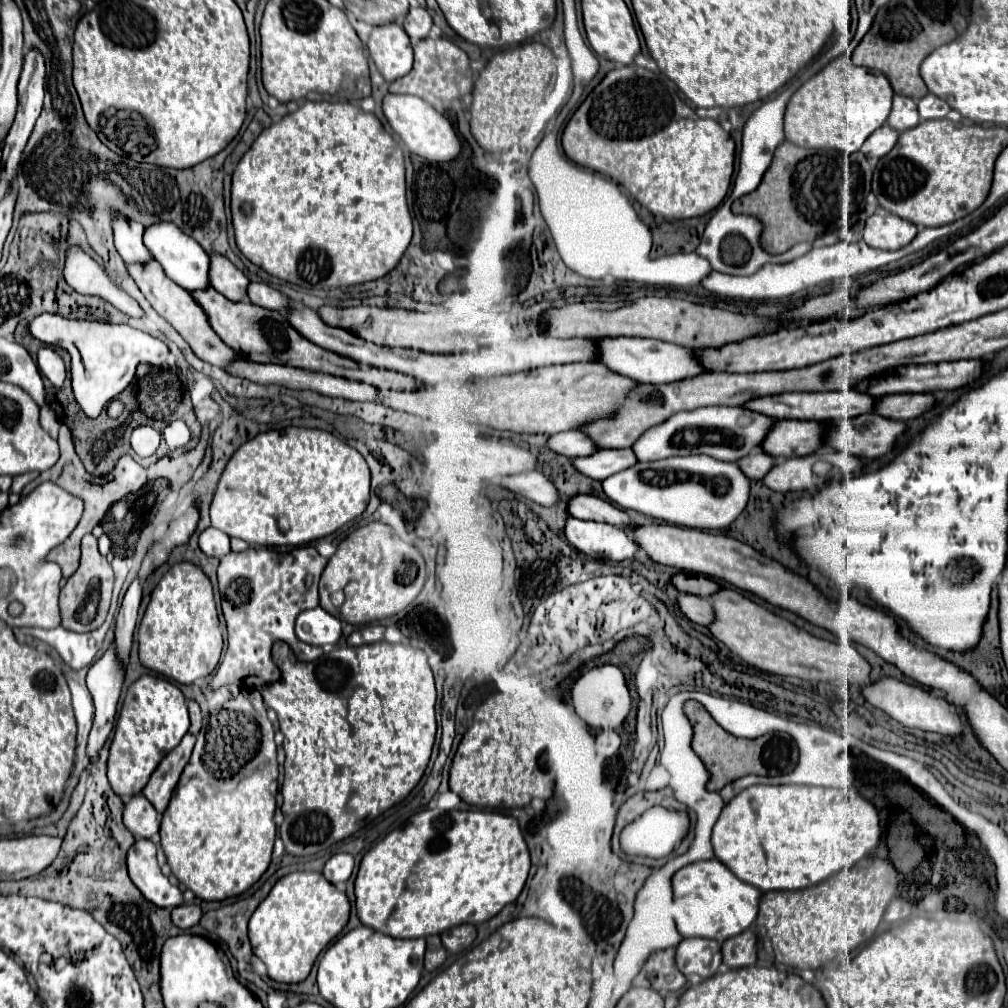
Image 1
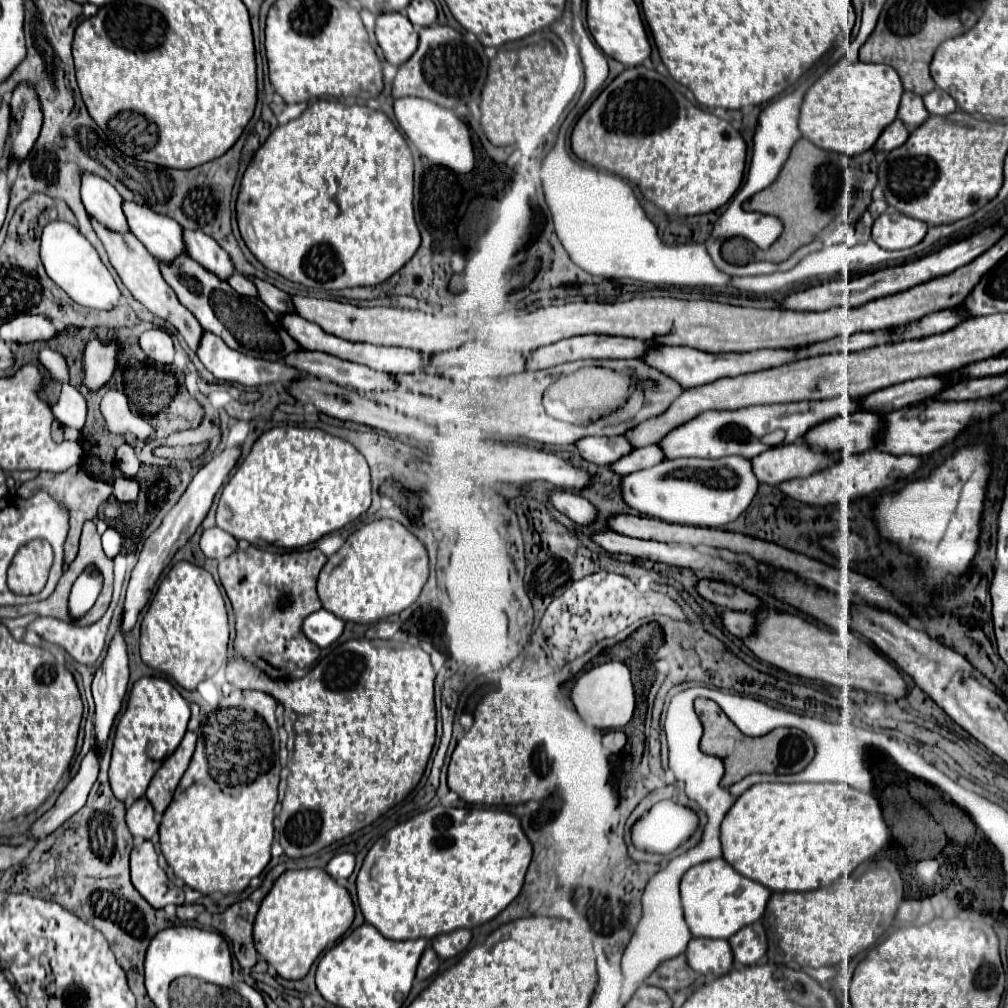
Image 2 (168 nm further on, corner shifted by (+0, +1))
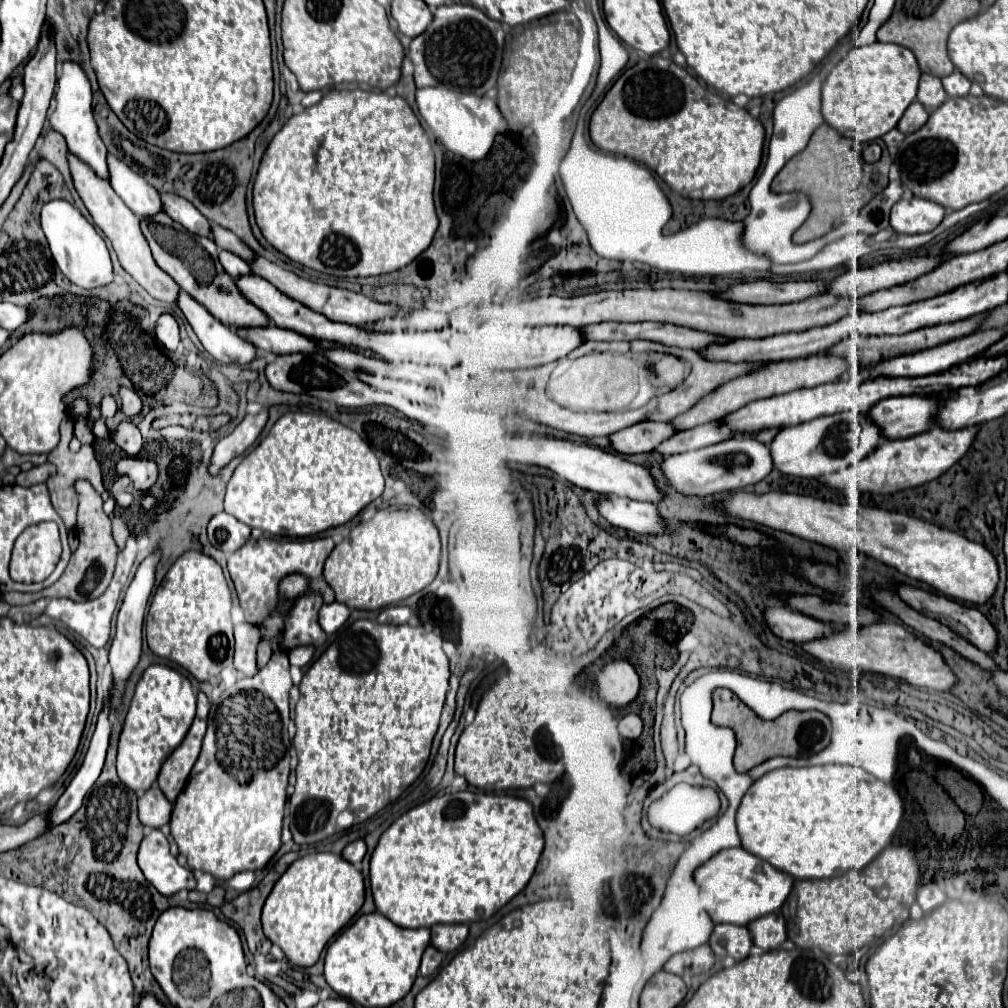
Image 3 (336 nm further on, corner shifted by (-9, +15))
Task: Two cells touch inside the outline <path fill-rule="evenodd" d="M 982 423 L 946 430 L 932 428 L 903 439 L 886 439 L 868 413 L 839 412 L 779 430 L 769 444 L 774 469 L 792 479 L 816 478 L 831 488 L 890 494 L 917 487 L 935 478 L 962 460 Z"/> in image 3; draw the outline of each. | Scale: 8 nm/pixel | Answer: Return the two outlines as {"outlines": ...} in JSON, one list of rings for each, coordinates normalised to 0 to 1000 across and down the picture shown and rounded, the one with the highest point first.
{"outlines":[[[[840,408],[774,426],[763,444],[768,465],[773,470],[784,471],[786,475],[812,475],[854,458],[863,447],[870,445],[875,436],[874,425],[866,420],[861,410]]],[[[974,420],[944,427],[929,424],[902,435],[877,435],[870,445],[863,447],[863,450],[854,458],[828,469],[818,470],[812,476],[824,484],[850,486],[858,491],[863,489],[883,490],[899,484],[910,483],[928,476],[945,460],[954,456],[973,423]]]]}

